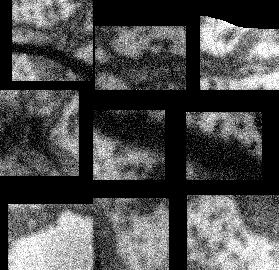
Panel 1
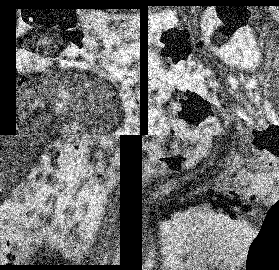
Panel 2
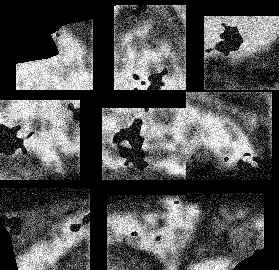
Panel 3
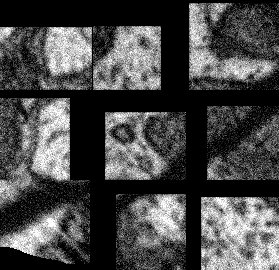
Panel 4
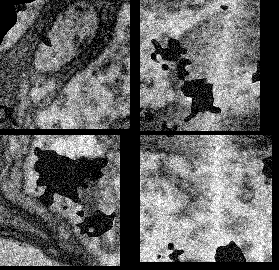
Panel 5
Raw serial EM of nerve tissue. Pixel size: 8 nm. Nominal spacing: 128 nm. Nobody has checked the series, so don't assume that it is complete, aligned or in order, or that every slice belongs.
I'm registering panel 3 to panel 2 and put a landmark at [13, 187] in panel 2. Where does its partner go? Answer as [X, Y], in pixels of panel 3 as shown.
[47, 170]

